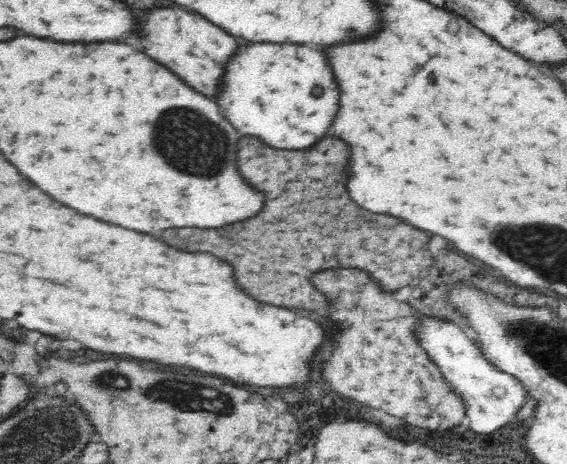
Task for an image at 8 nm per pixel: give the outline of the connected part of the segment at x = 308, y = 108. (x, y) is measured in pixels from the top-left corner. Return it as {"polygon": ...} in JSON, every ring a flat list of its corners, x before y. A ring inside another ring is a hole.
{"polygon":[[241,42,225,62,213,100,221,117,239,130,241,136,250,136,264,146,279,150,299,150,315,144,319,136,327,134,327,120,331,120,331,112,335,112,335,88,331,88,331,76,327,76,327,68,323,68,321,52,289,42]]}

